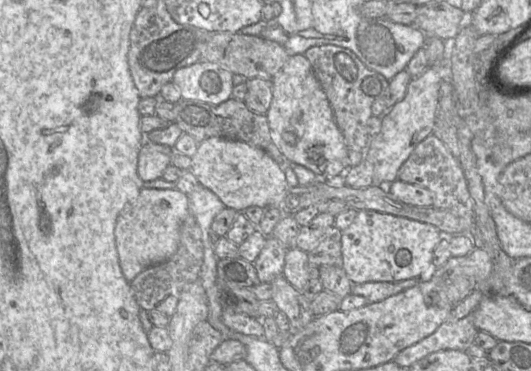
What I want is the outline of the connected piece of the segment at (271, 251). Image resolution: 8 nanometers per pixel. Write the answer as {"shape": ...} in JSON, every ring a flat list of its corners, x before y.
{"shape":[[267,236,263,249,253,263,260,283,271,283,283,275,287,250,278,239]]}

